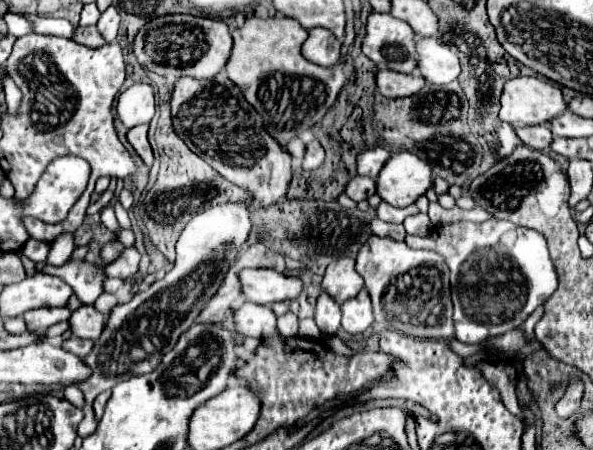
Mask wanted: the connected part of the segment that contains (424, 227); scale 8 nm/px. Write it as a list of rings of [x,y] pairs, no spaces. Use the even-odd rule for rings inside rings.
[[[418,213],[418,215],[410,215],[404,221],[404,227],[406,227],[406,233],[412,233],[412,235],[428,235],[432,229],[432,223],[426,213]]]

